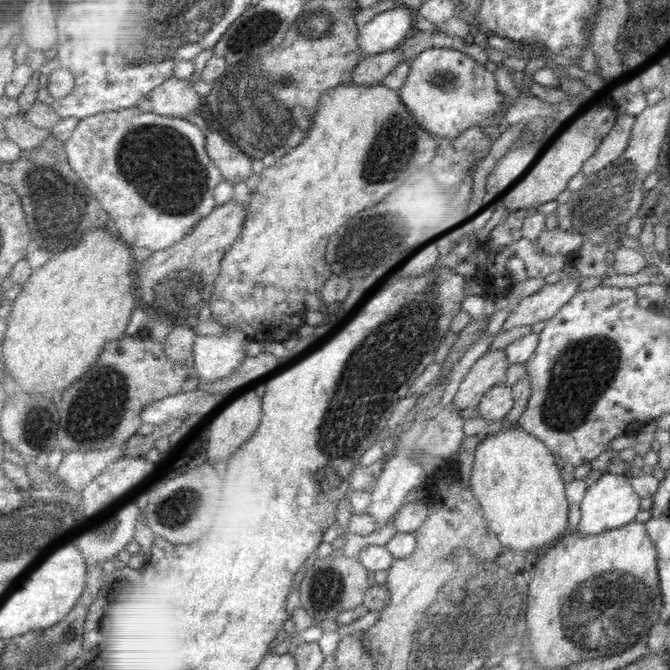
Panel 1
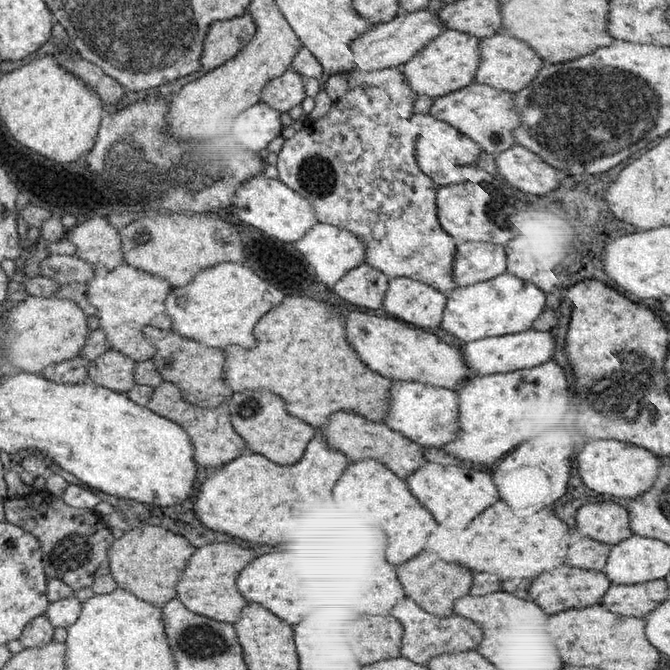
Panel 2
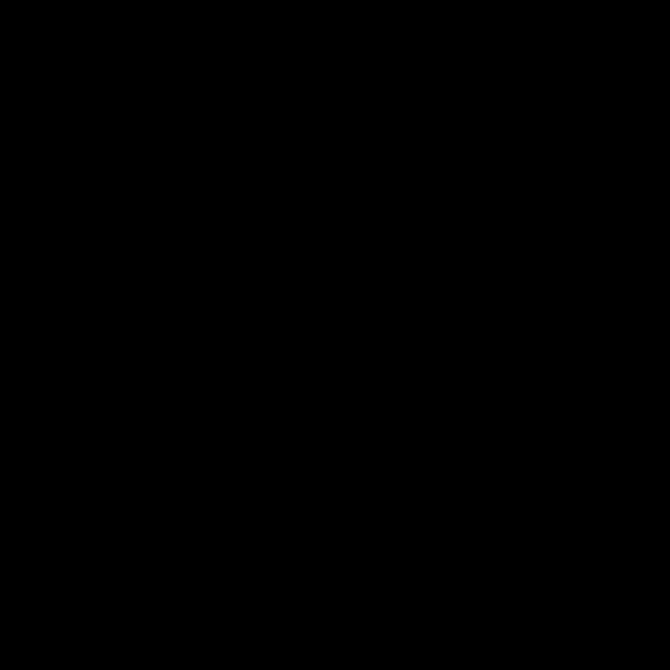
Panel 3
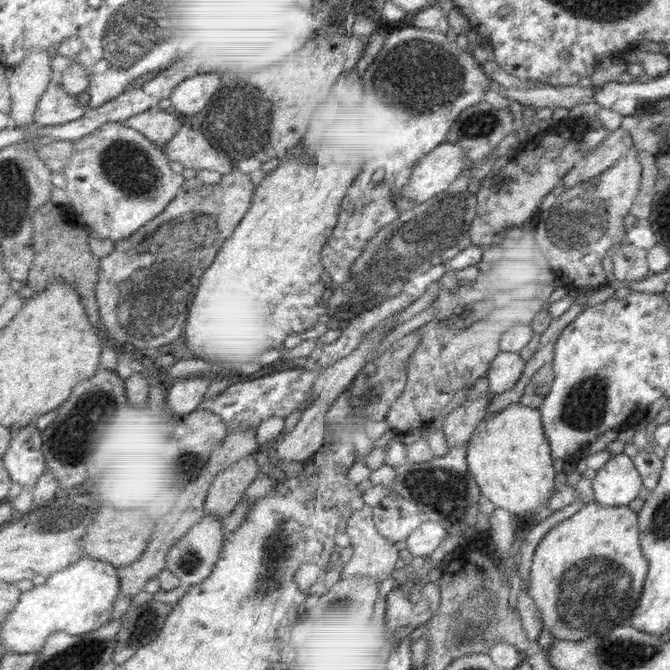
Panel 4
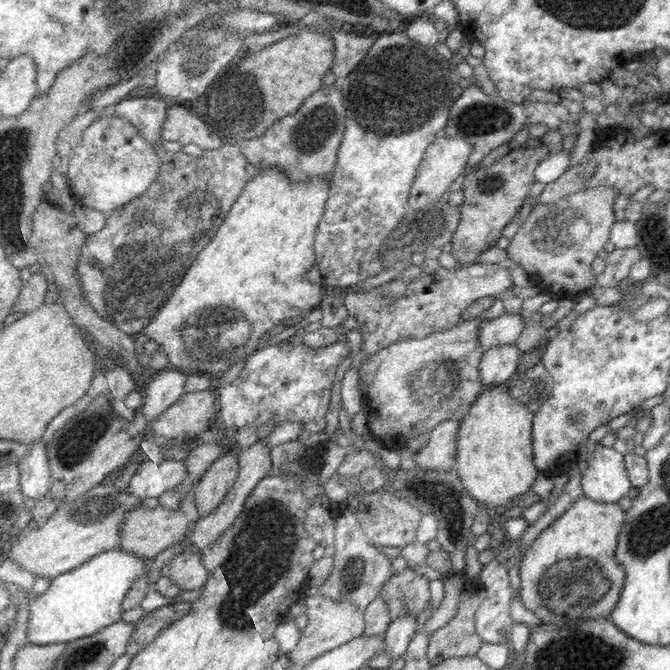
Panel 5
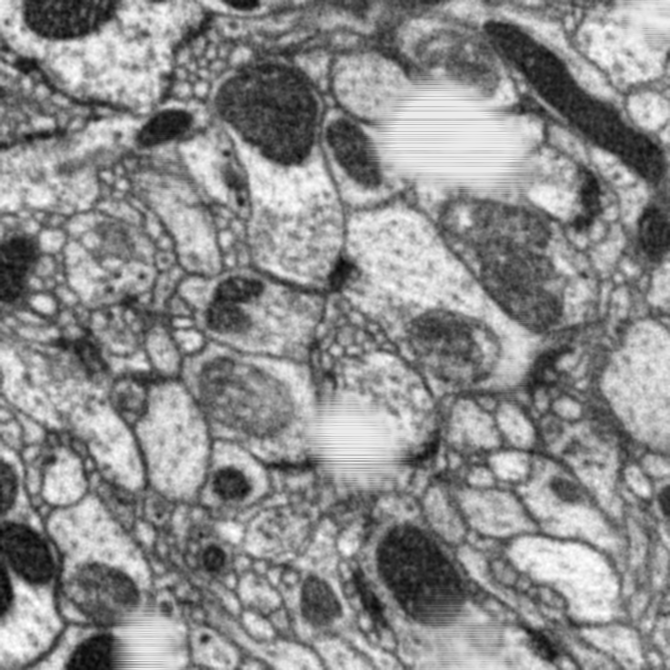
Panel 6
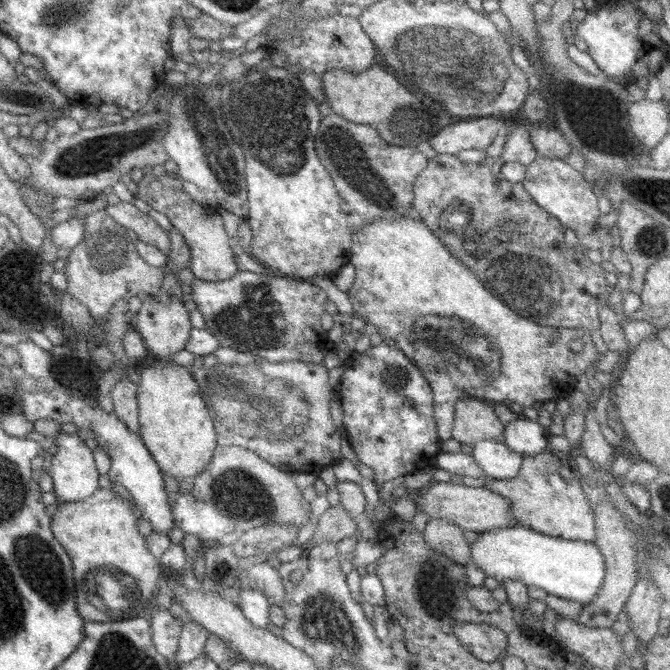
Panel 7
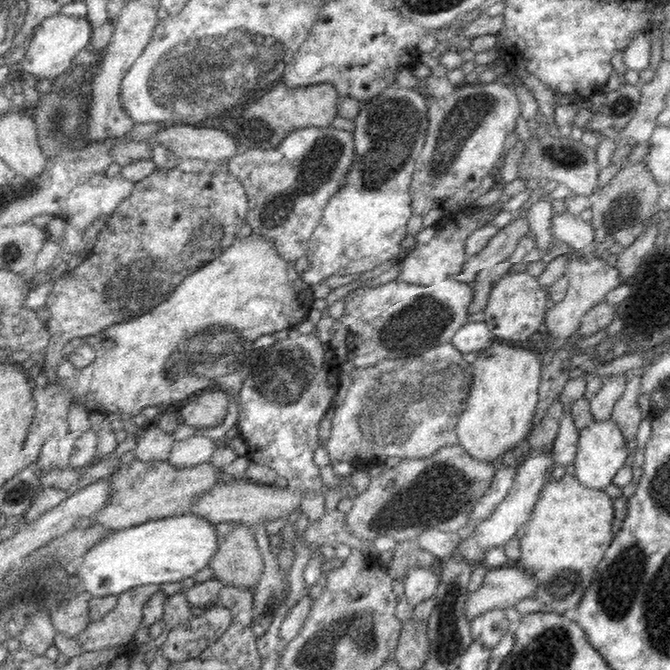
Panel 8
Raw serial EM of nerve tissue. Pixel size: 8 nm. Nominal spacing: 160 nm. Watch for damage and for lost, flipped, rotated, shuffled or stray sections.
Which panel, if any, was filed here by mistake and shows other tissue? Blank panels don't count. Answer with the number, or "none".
2

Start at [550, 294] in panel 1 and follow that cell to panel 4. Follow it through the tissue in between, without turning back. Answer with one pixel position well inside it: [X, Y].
[448, 359]

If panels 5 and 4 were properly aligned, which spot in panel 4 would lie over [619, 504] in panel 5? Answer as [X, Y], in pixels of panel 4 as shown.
[626, 502]

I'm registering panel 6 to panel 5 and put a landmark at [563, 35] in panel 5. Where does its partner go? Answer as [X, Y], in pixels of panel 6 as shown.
[100, 45]

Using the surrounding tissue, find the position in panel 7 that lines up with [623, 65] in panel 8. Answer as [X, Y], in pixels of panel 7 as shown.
[35, 60]

